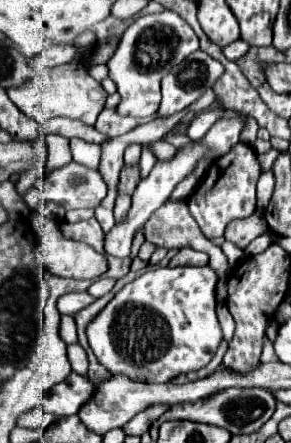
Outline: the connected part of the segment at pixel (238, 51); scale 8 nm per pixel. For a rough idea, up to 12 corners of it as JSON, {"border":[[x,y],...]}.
{"border":[[240,40],[224,48],[228,60],[242,58],[250,46]]}

